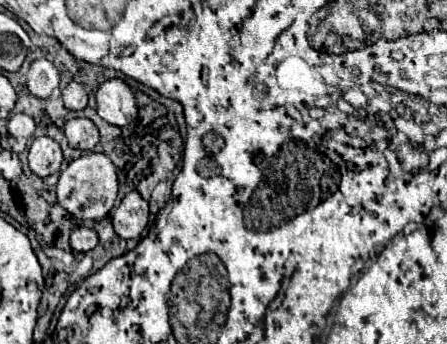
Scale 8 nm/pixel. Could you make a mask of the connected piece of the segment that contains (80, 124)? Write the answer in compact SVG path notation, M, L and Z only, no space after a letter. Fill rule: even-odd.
M75 117L65 123L65 135L73 149L91 151L99 143L99 131L91 119Z

